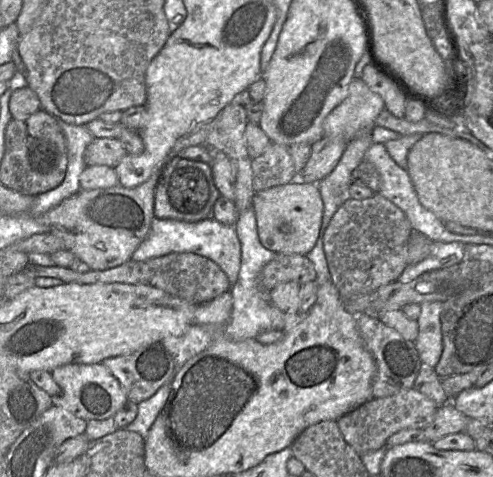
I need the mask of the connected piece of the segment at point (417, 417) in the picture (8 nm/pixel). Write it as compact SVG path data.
M407 389L395 395L374 398L353 411L340 417L336 422L346 441L358 455L384 447L387 440L403 429L424 429L434 420L438 405L414 389Z

